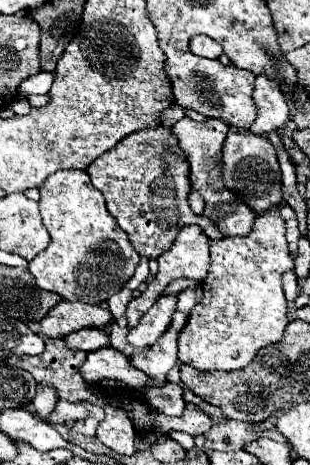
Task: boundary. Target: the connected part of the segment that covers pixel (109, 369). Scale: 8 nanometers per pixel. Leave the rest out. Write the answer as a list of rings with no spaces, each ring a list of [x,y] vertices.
[[[112,347],[88,353],[86,361],[80,365],[80,375],[94,385],[98,385],[98,381],[102,379],[116,379],[130,385],[132,389],[142,389],[148,381],[148,377],[142,371],[130,365],[130,359],[126,355]]]

